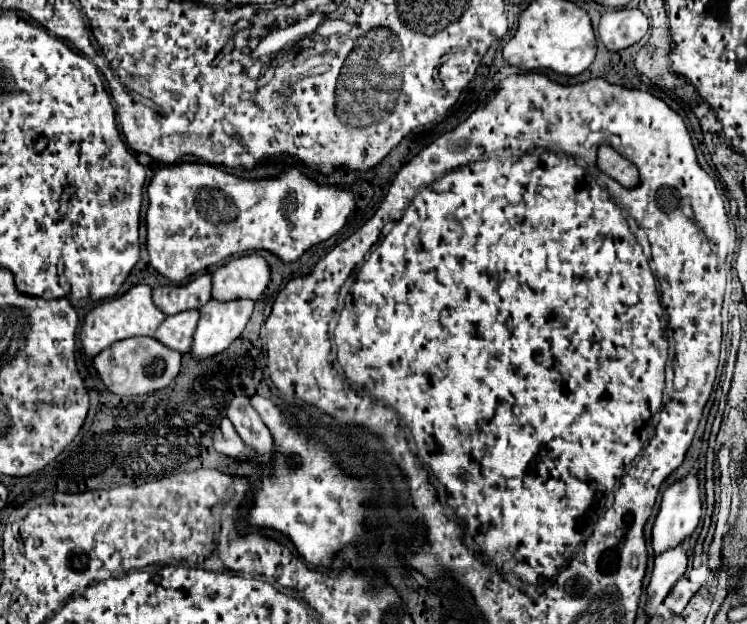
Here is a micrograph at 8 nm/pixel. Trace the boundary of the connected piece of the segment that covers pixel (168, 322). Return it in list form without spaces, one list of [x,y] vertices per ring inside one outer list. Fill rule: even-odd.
[[[198,310],[196,312],[180,312],[178,316],[170,316],[156,328],[152,338],[180,354],[186,354],[188,348],[192,346],[192,336],[196,330],[198,316],[200,316]]]

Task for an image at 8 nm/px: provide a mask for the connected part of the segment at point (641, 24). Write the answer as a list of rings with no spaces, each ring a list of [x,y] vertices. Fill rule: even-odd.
[[[638,8],[606,10],[598,24],[598,40],[610,52],[618,52],[642,40],[648,28],[648,18]]]

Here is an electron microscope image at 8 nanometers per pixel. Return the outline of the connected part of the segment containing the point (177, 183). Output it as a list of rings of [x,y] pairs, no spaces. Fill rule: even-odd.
[[[186,162],[176,166],[160,166],[148,186],[148,198],[146,248],[150,264],[158,274],[174,284],[184,282],[210,266],[218,266],[228,256],[256,250],[268,250],[274,256],[280,256],[280,262],[284,264],[298,262],[308,248],[338,234],[354,208],[354,194],[350,190],[314,182],[312,176],[304,174],[298,166],[286,166],[286,172],[280,176],[264,180],[242,180],[212,164]]]

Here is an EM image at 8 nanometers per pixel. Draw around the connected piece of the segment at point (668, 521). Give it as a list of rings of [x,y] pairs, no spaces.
[[[690,470],[682,480],[670,484],[662,494],[660,512],[658,512],[654,528],[652,528],[654,554],[664,552],[664,548],[674,548],[676,544],[684,542],[684,538],[688,538],[694,532],[694,528],[698,526],[700,516],[702,516],[702,498],[700,498],[700,486],[698,486],[698,472]]]

